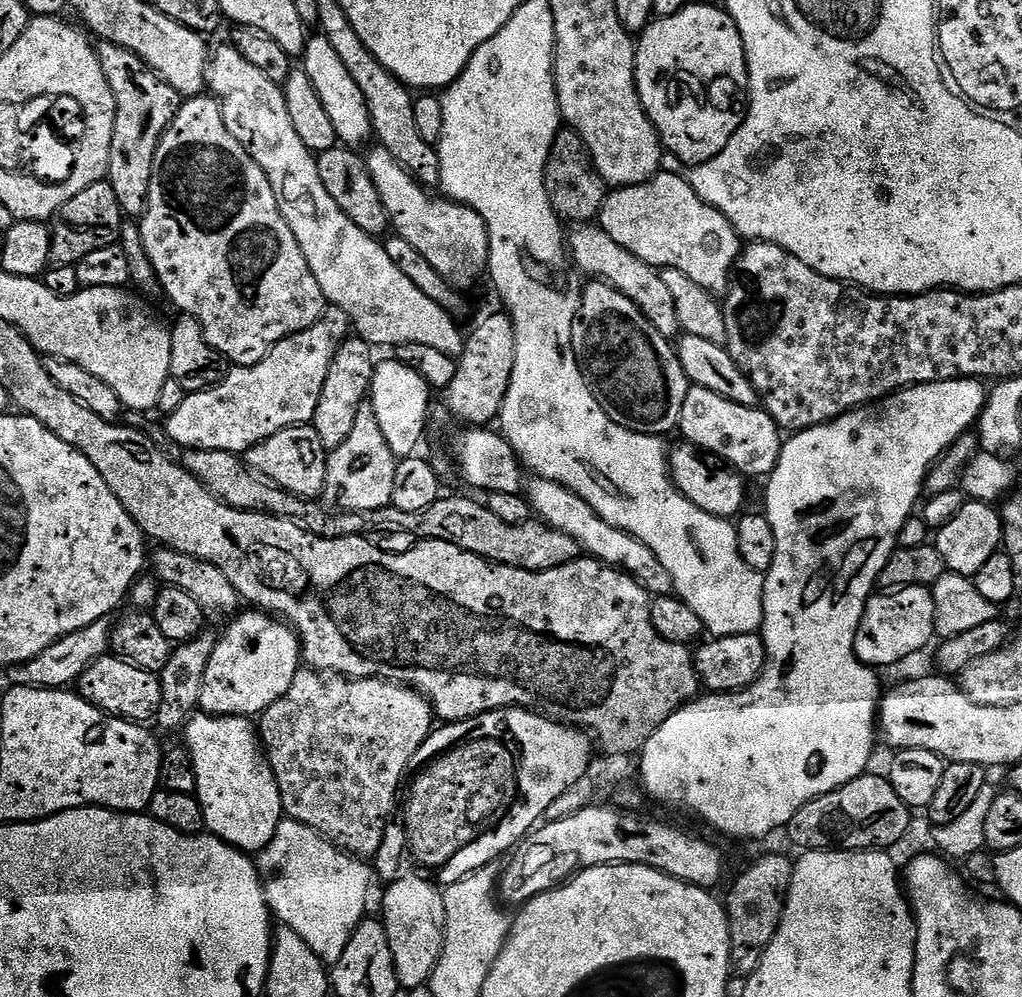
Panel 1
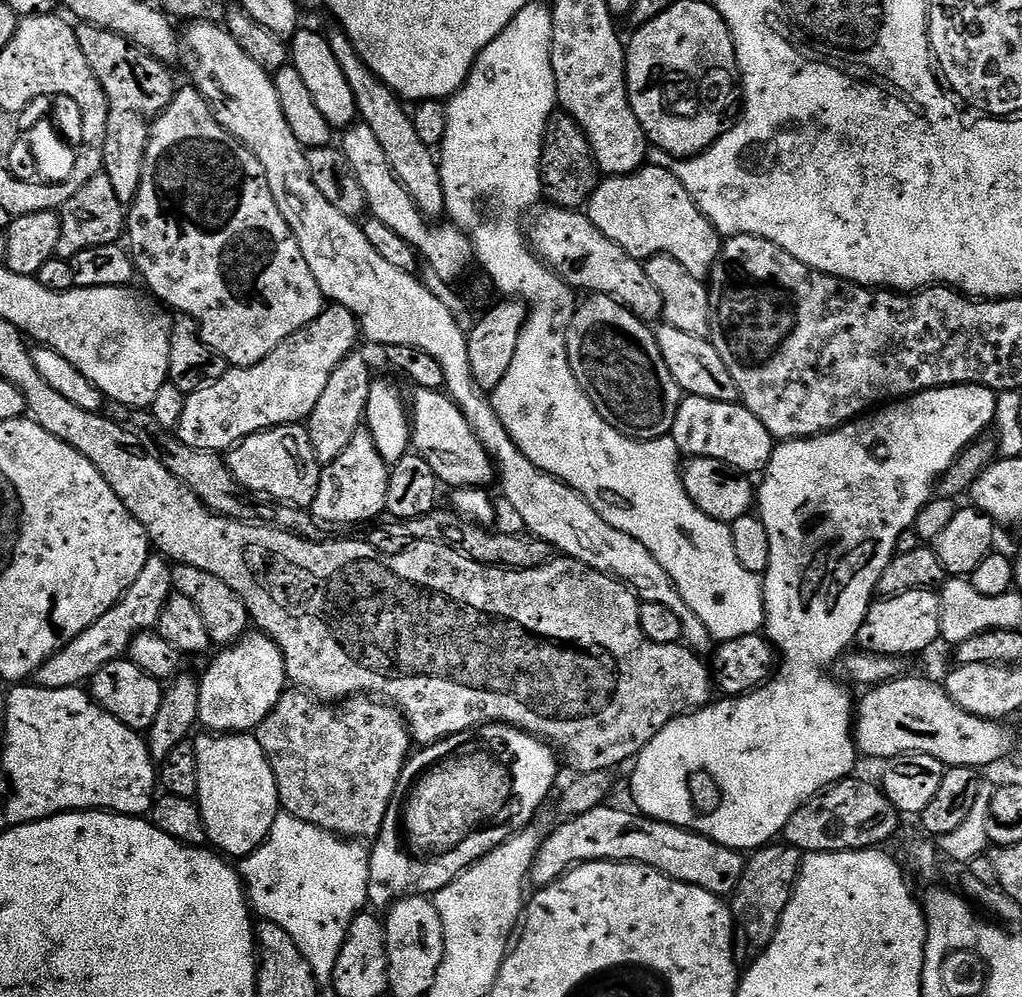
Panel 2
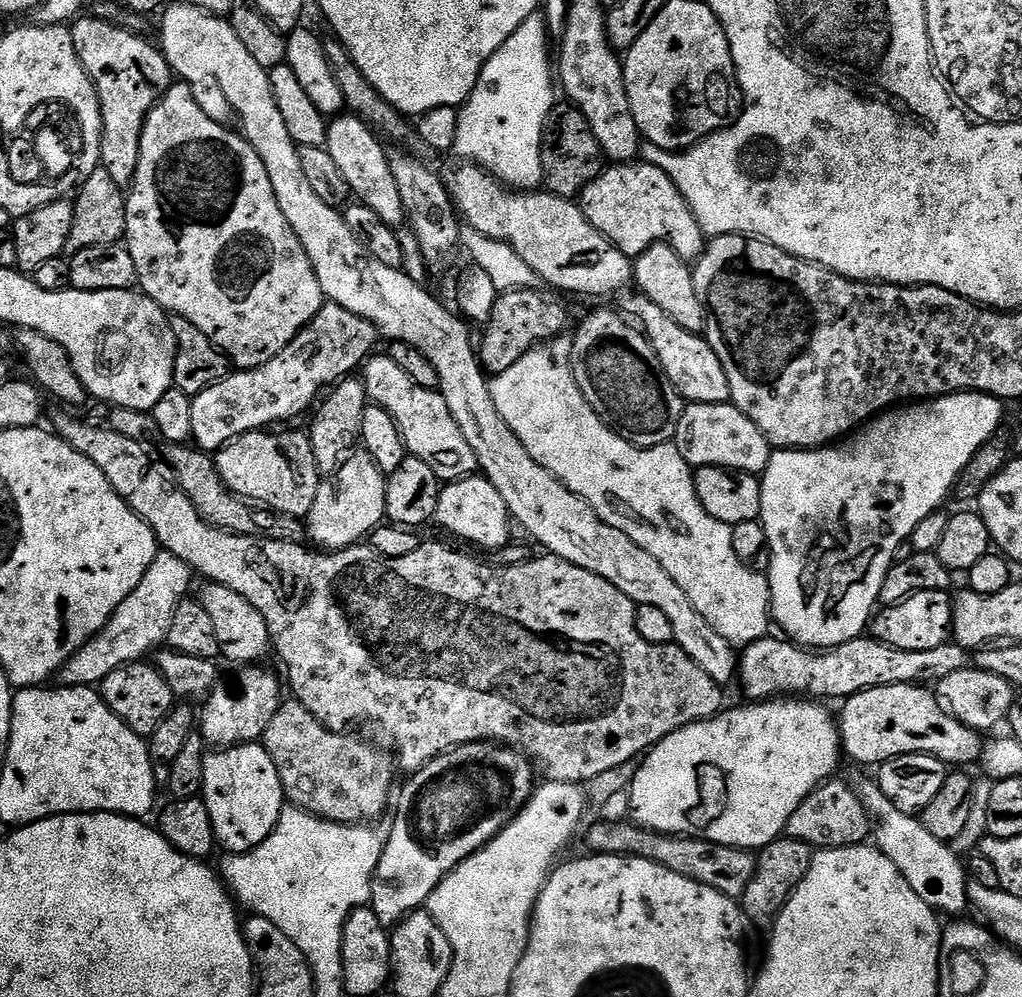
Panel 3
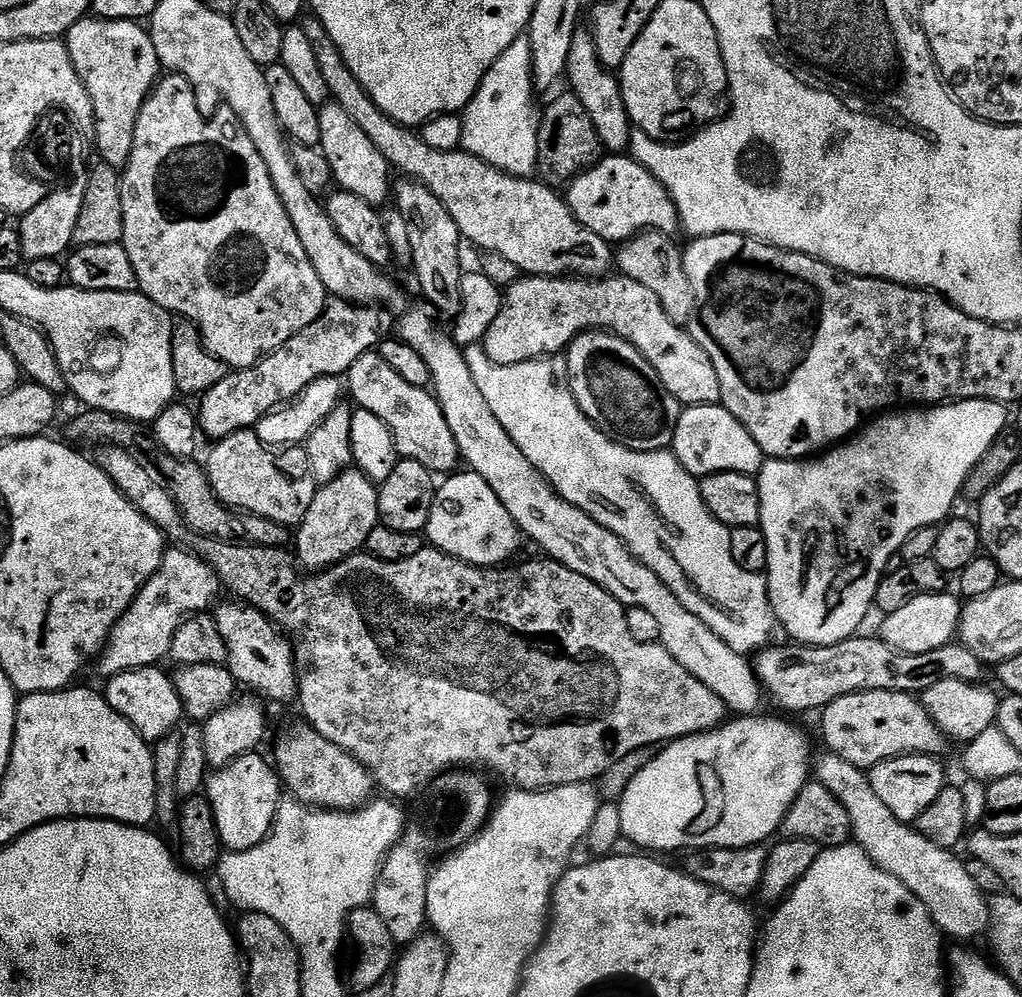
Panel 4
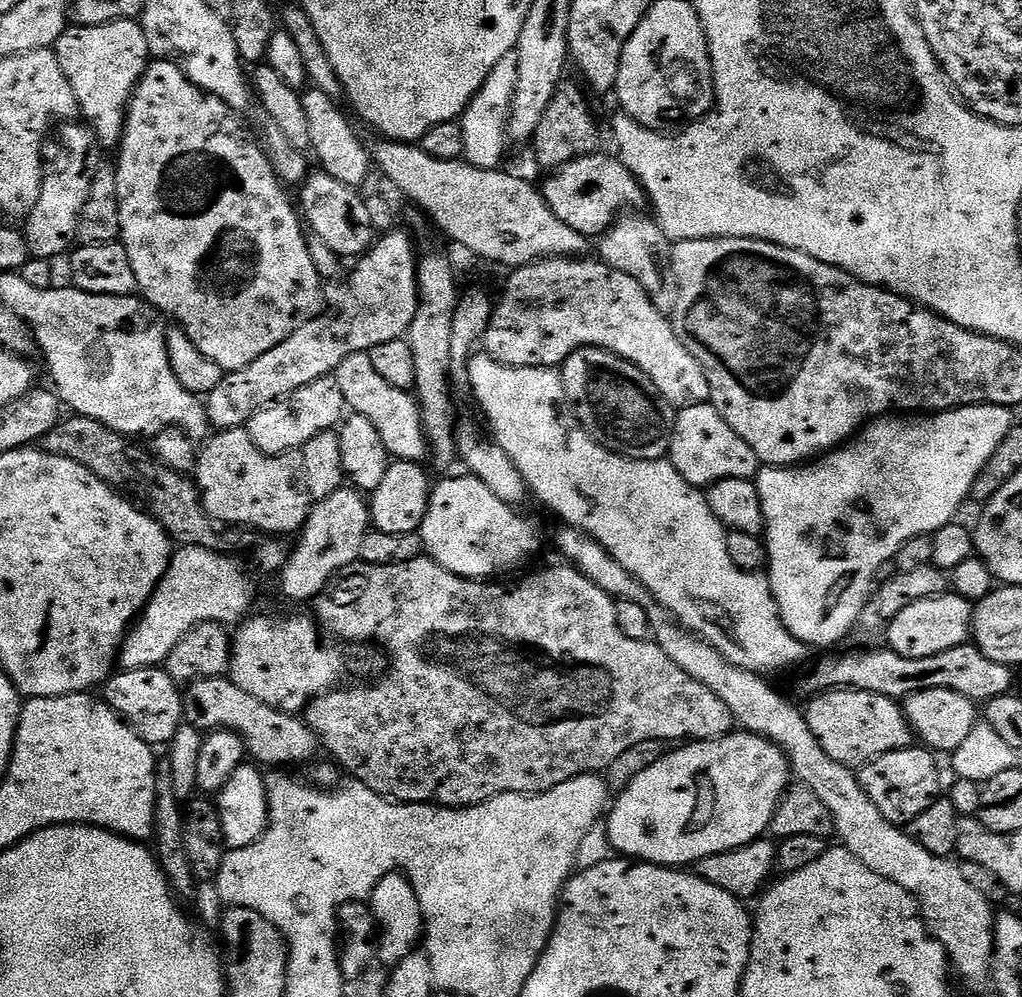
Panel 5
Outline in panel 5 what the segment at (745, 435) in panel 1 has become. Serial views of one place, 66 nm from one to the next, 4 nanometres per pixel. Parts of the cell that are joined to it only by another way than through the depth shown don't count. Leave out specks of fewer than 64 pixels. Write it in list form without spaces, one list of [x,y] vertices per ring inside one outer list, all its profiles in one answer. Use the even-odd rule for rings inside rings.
[[[711,403],[677,411],[668,456],[685,482],[701,490],[707,490],[726,478],[752,480],[762,467],[754,450],[750,450],[750,446],[730,428],[726,418],[722,418],[722,414],[718,414]]]

